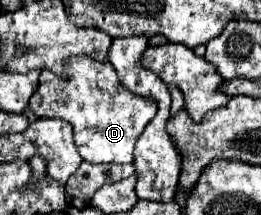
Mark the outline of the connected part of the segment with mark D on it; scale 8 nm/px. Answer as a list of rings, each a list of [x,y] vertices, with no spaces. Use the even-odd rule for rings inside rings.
[[[74,56],[66,64],[66,74],[42,70],[40,84],[28,106],[36,116],[62,118],[74,126],[74,142],[80,156],[90,164],[134,164],[134,144],[154,118],[158,104],[130,92],[114,72],[110,62]]]

